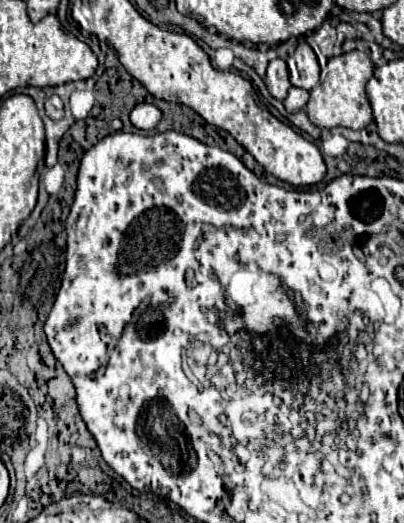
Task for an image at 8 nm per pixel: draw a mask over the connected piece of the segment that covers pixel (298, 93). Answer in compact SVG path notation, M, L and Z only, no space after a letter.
M291 86L287 98L283 100L283 106L285 106L287 112L299 112L299 110L305 108L307 100L309 100L309 92L307 92L307 90L303 90L303 88L293 88L293 86Z

